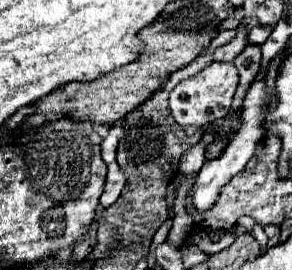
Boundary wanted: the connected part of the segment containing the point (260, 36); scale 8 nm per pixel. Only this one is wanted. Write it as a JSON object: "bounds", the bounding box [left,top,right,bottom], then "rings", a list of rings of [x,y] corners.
{"bounds":[249,25,273,45],"rings":[[[255,25],[251,31],[249,31],[249,43],[255,43],[255,45],[263,45],[267,41],[267,35],[271,35],[273,27],[271,25]]]}

